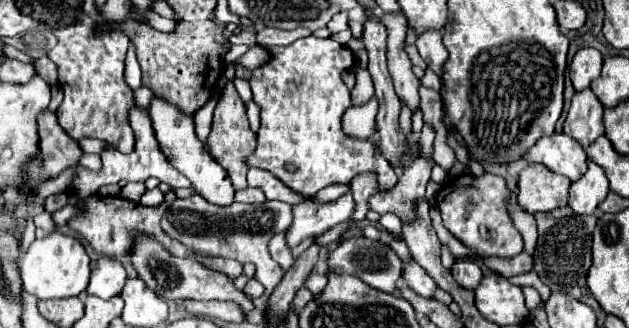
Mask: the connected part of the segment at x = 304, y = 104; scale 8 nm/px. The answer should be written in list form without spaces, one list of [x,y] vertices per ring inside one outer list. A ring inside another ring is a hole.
[[[306,36],[296,40],[290,46],[264,46],[270,52],[270,60],[260,68],[252,70],[250,86],[254,92],[254,102],[260,106],[260,130],[258,130],[258,148],[248,158],[248,166],[258,166],[272,172],[284,186],[302,194],[302,196],[316,196],[318,190],[332,186],[332,184],[350,184],[354,176],[364,172],[374,172],[378,190],[390,190],[398,176],[394,174],[392,166],[382,158],[380,150],[370,140],[358,140],[342,132],[342,116],[352,106],[350,90],[342,80],[342,72],[350,70],[356,60],[348,46],[340,46],[332,38],[316,38]],[[294,164],[296,172],[286,172],[284,166]]]

